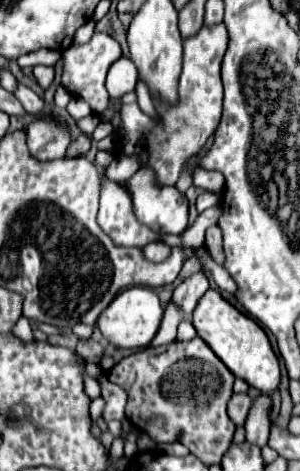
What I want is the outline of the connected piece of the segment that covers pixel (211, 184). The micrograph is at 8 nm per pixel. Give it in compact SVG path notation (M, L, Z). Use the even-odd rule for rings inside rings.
M199 165L191 167L191 179L195 187L207 189L207 191L219 191L223 187L223 175L217 171L207 171Z

